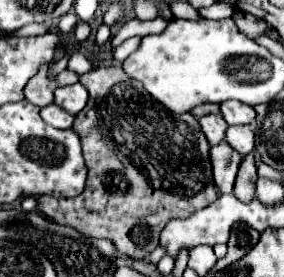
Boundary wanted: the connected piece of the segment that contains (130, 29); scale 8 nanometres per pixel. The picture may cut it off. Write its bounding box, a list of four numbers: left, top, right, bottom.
[111,16,168,47]

